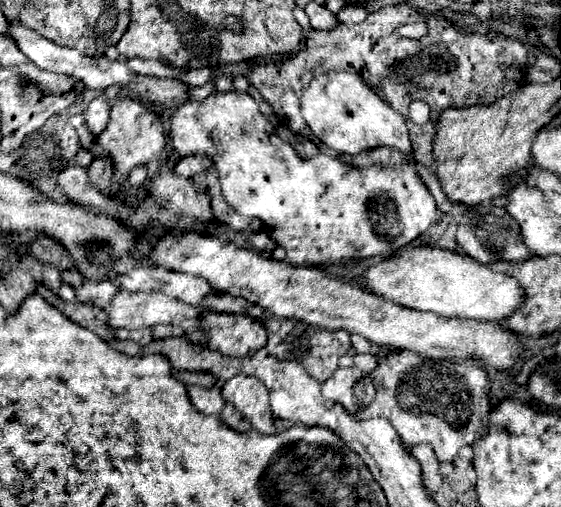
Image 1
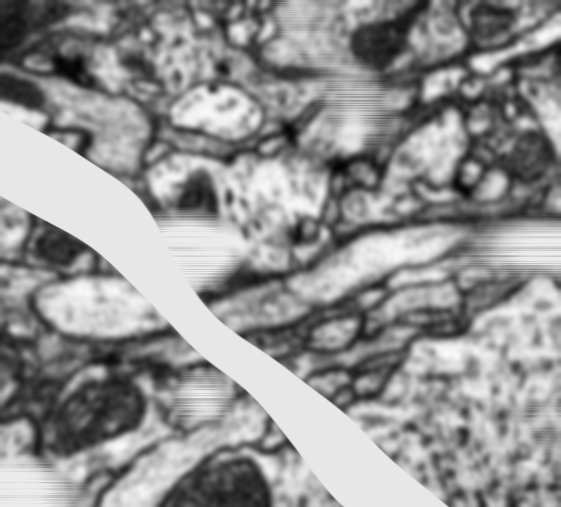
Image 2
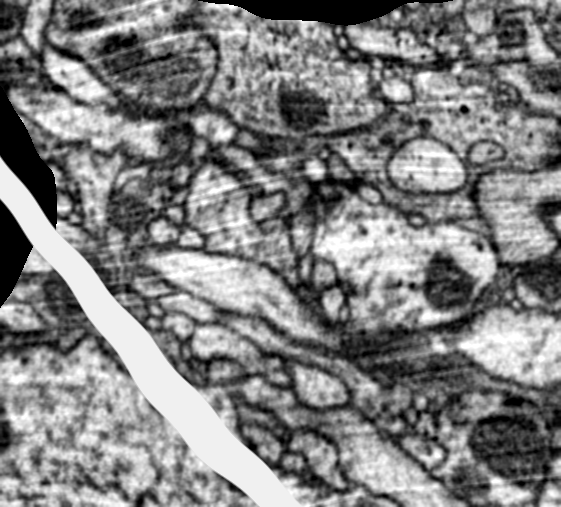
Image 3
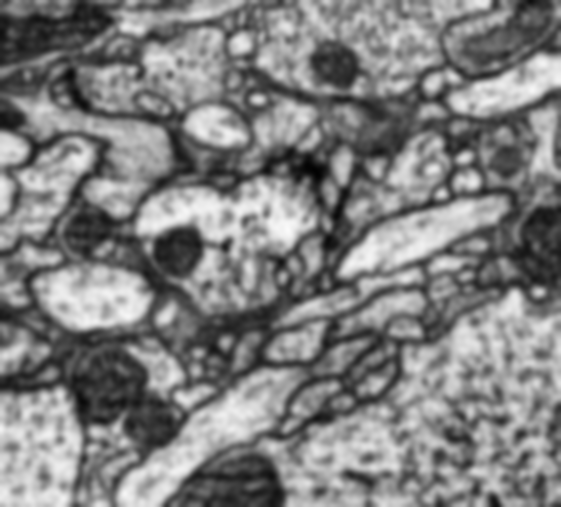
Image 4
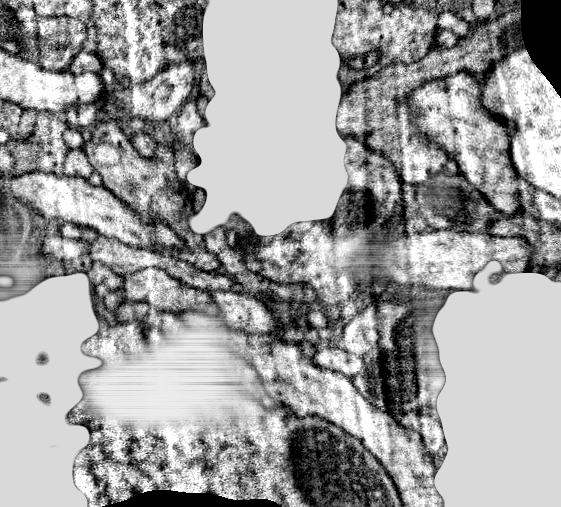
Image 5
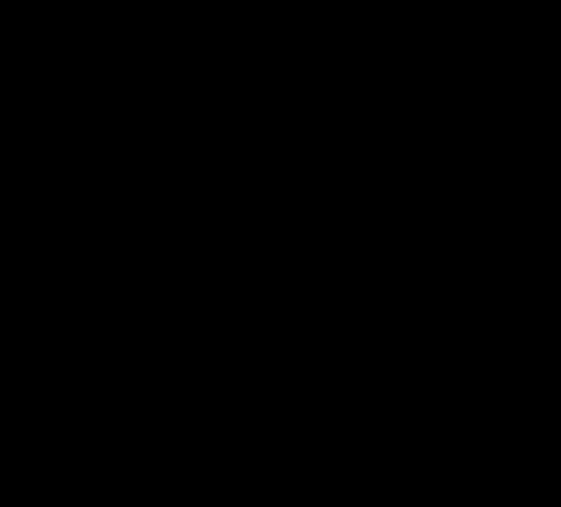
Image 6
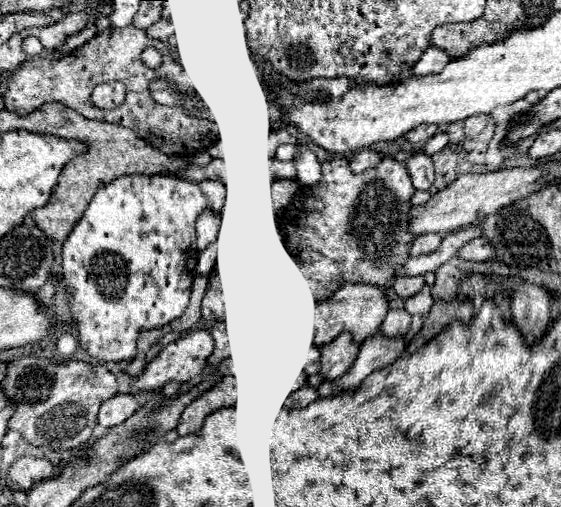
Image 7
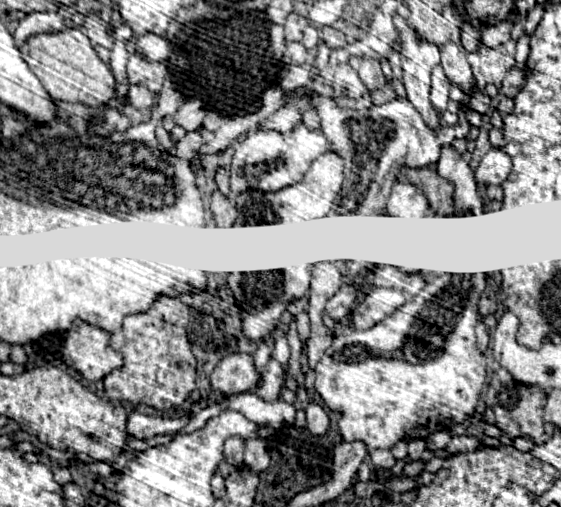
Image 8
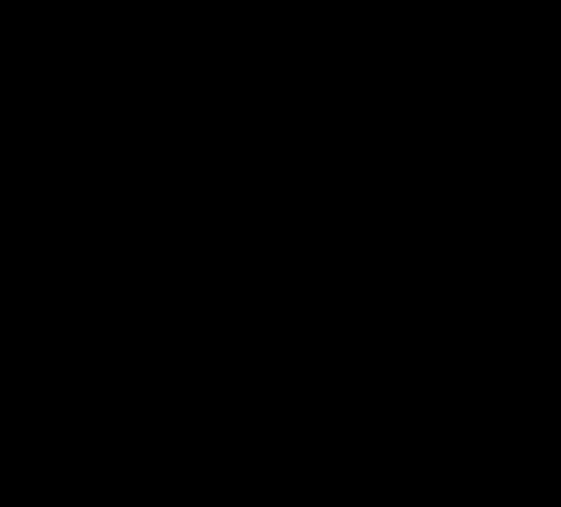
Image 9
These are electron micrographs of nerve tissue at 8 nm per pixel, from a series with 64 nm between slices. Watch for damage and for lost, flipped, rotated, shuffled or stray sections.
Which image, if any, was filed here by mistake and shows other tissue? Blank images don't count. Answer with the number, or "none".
8

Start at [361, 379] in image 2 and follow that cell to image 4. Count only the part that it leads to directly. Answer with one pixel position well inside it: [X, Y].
[377, 381]

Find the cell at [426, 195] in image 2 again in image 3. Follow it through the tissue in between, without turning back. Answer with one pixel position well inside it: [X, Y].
[187, 239]

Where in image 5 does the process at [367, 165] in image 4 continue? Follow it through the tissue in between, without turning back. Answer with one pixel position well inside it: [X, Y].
[145, 147]

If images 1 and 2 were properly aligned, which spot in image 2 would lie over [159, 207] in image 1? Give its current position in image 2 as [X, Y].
[393, 215]

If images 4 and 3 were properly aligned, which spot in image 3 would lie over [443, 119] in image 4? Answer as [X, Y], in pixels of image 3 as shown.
[201, 161]

